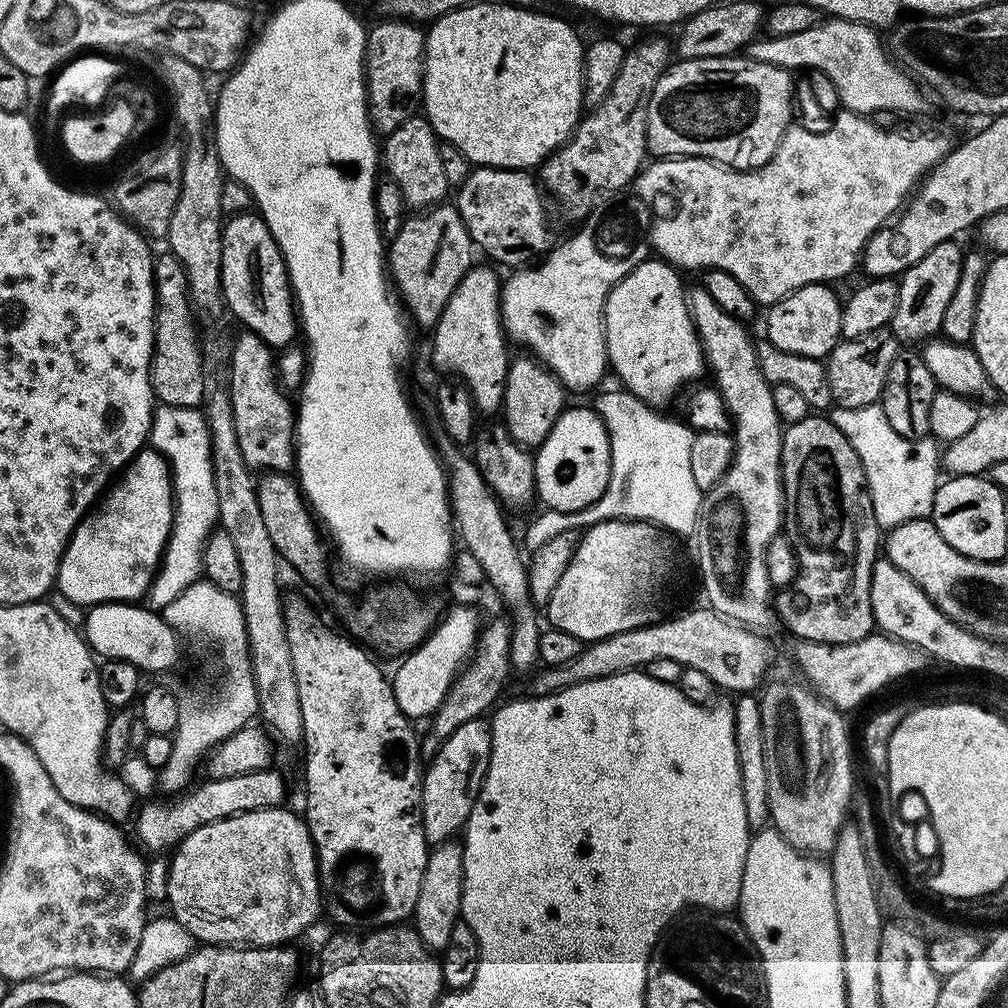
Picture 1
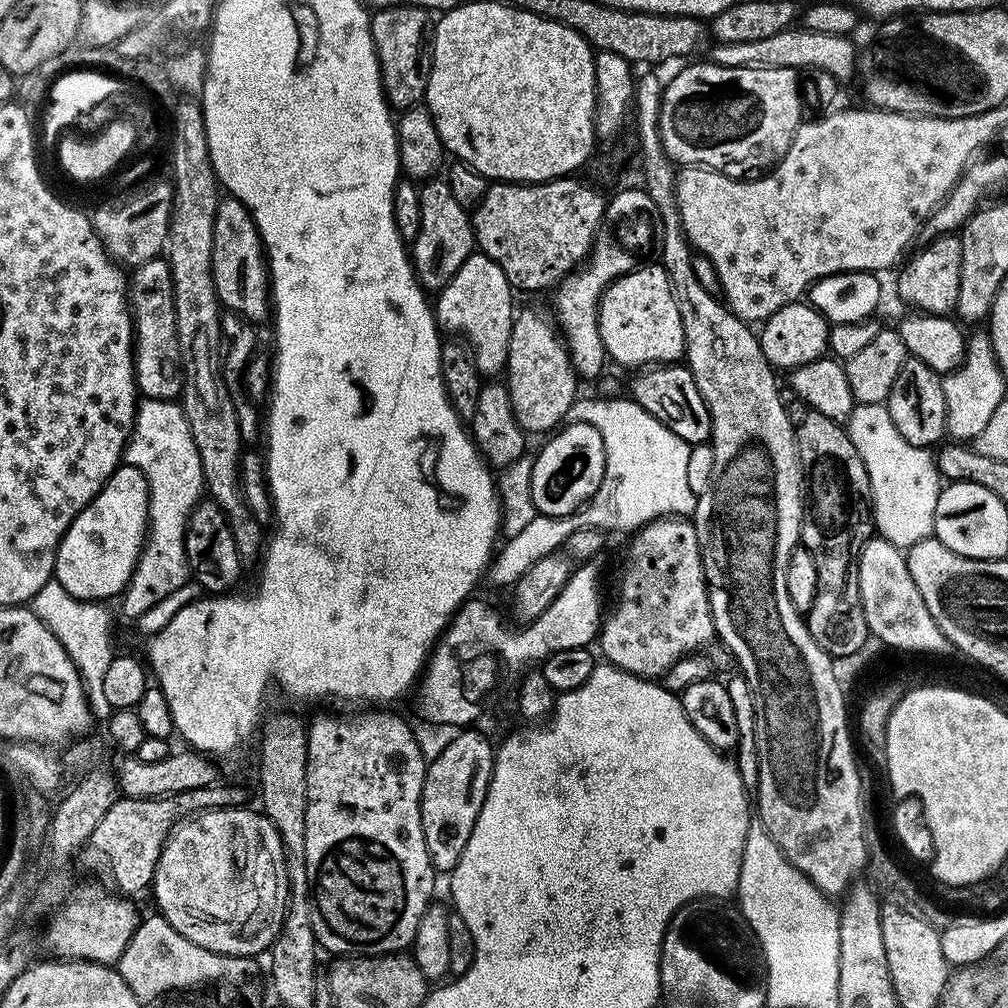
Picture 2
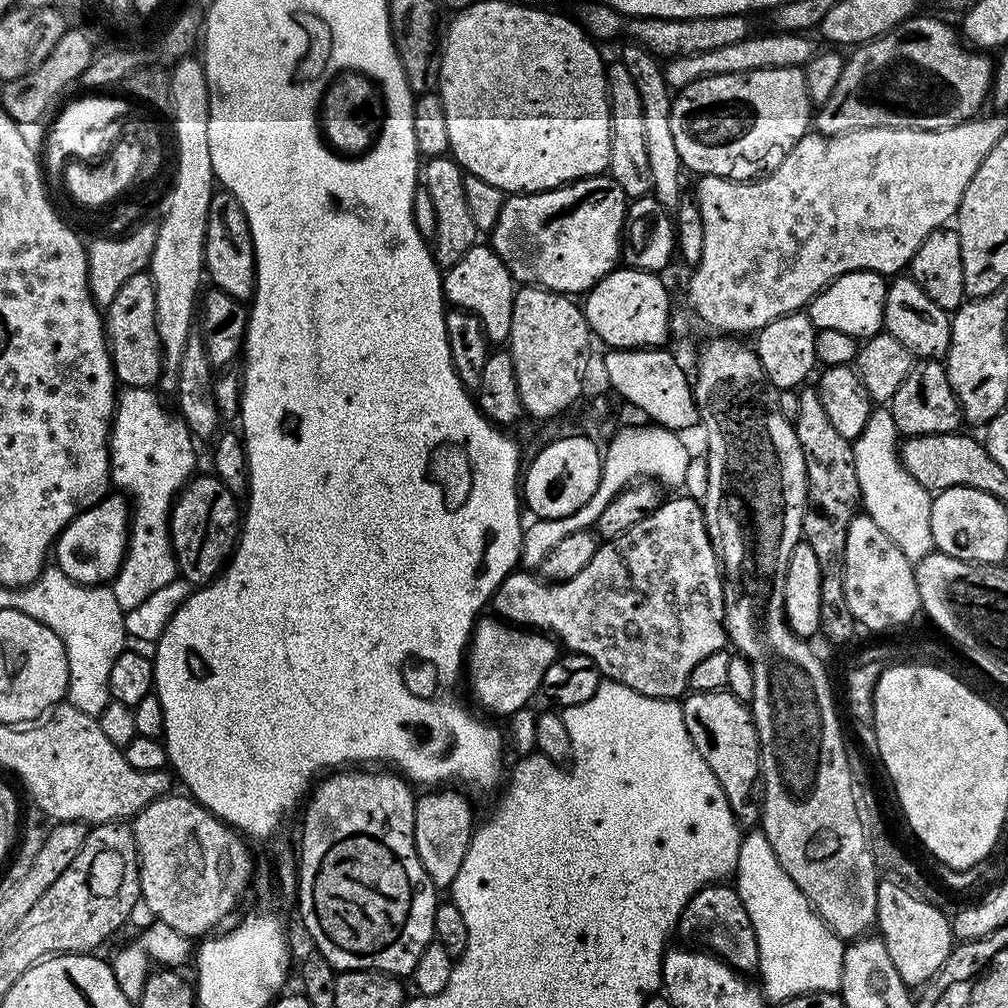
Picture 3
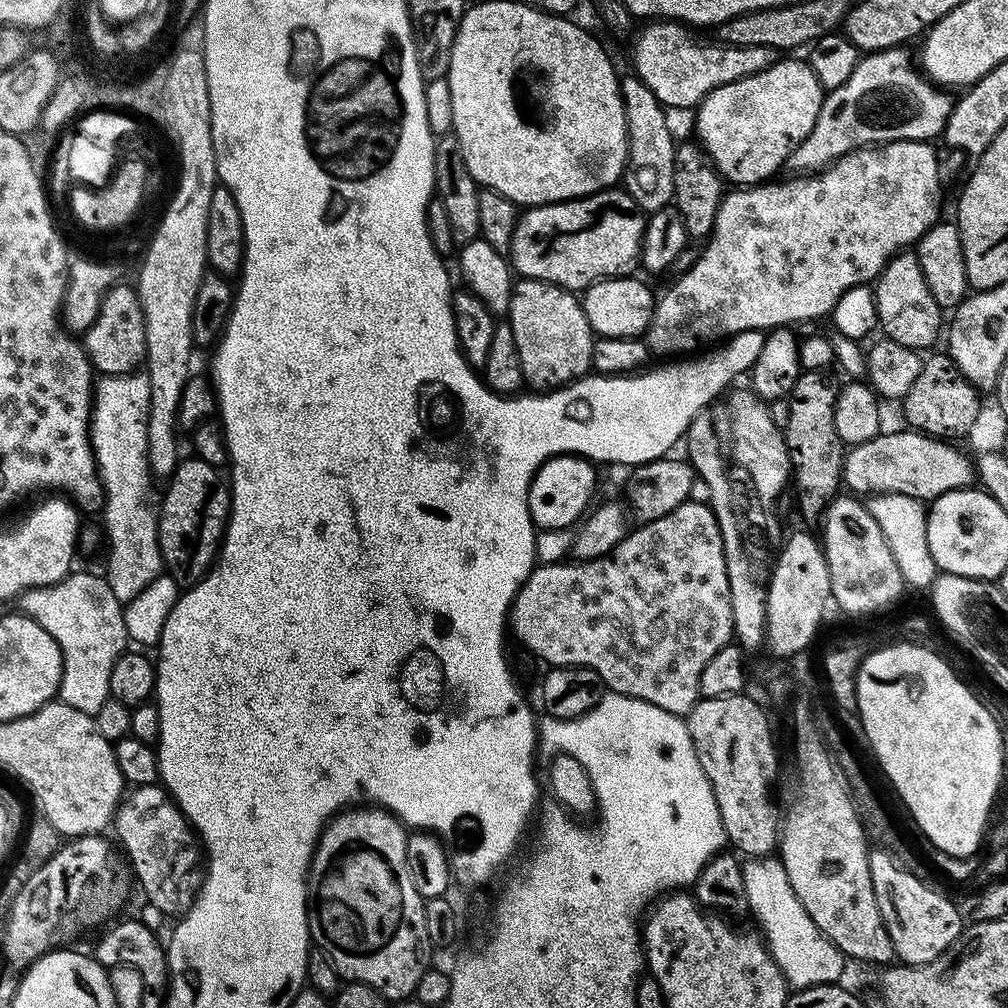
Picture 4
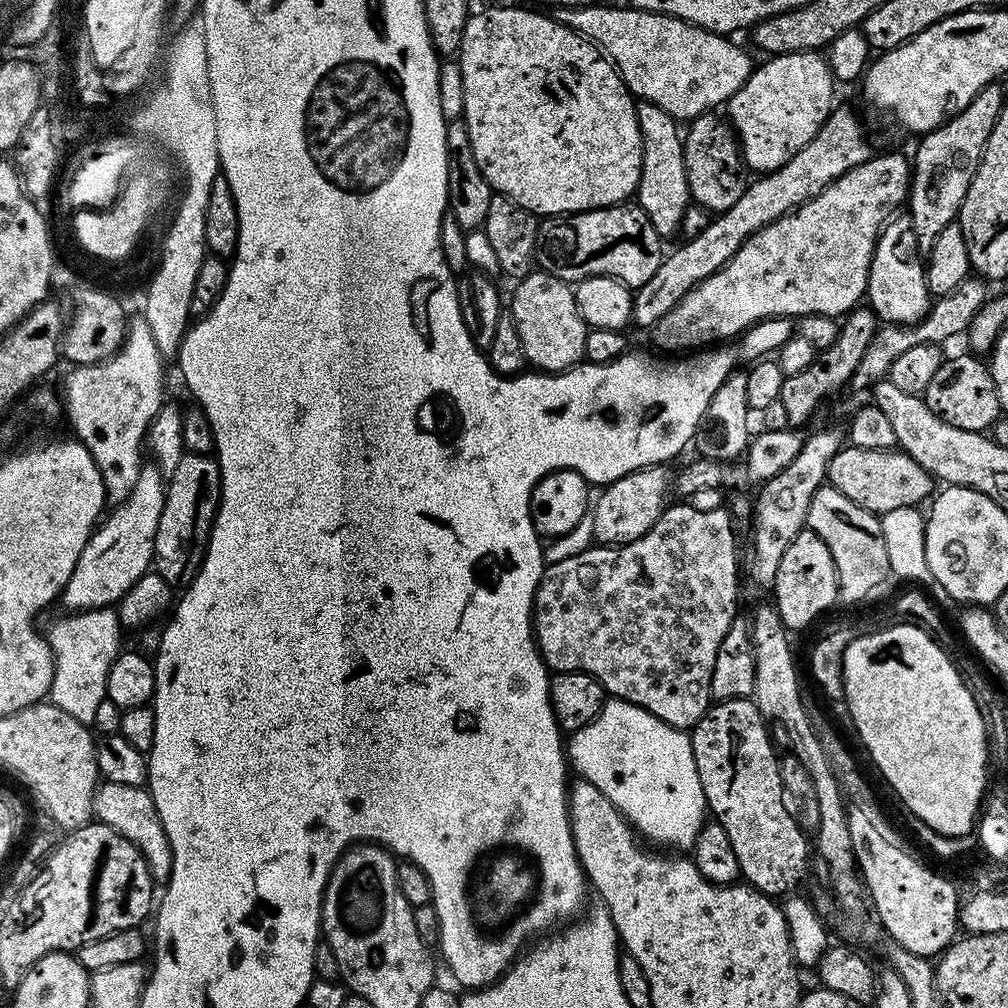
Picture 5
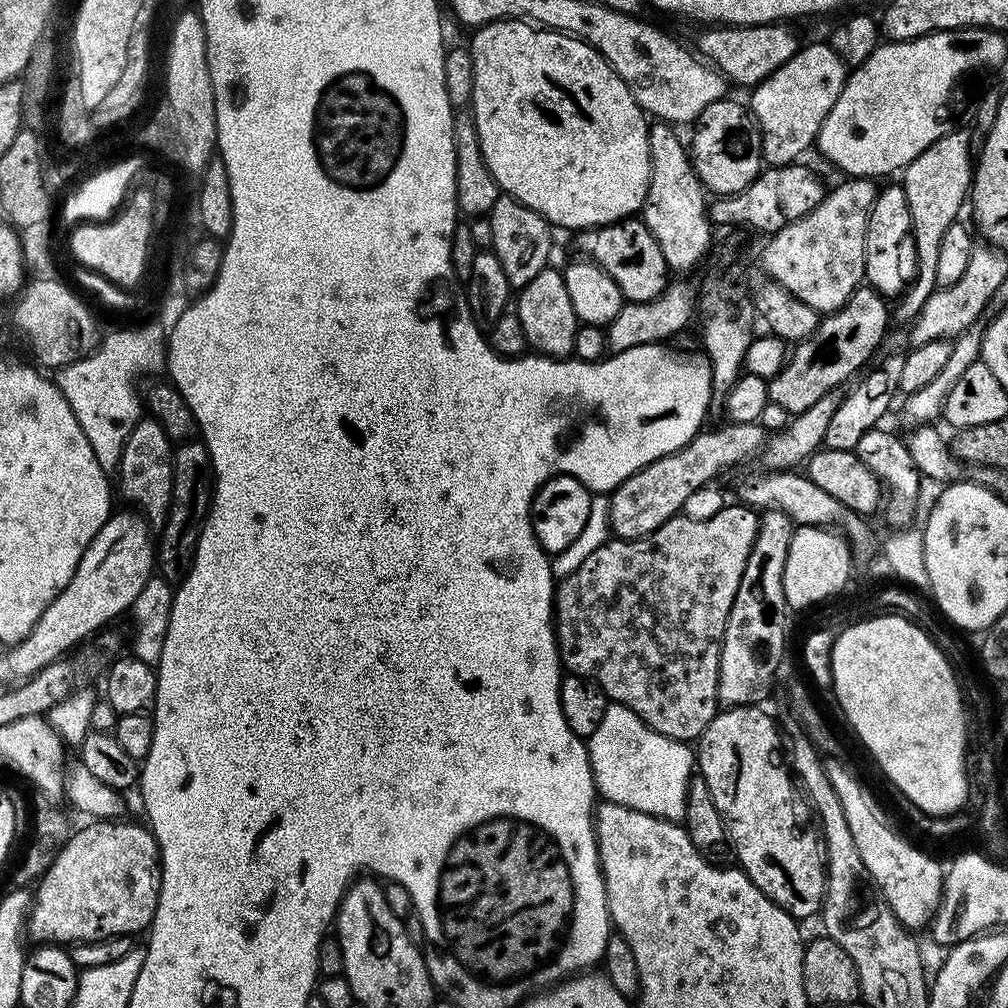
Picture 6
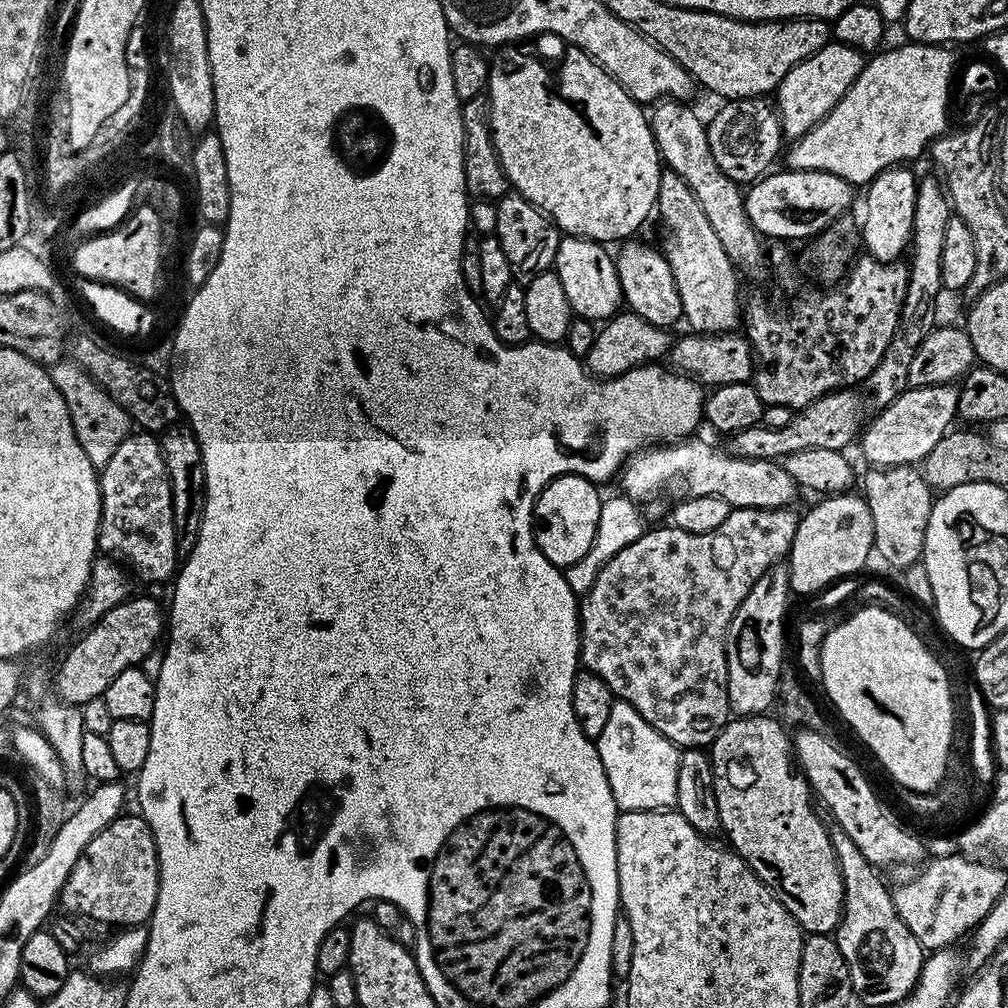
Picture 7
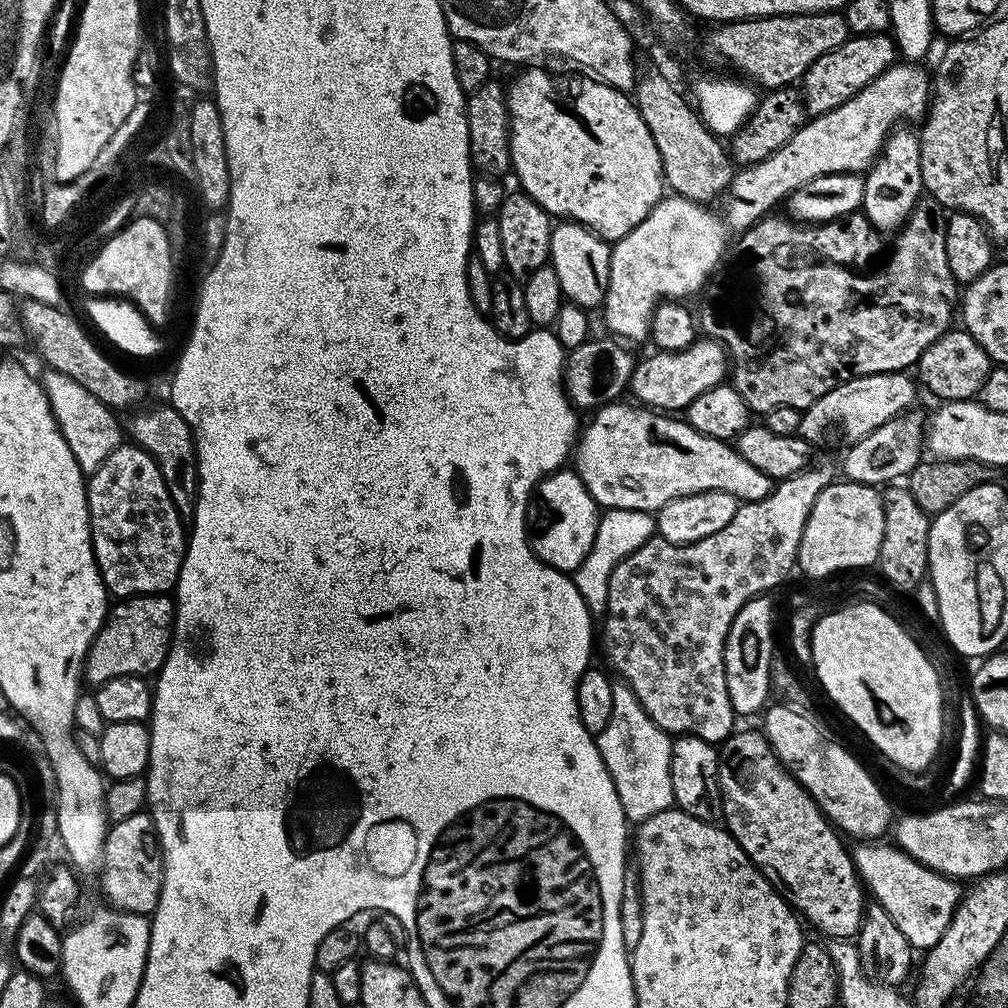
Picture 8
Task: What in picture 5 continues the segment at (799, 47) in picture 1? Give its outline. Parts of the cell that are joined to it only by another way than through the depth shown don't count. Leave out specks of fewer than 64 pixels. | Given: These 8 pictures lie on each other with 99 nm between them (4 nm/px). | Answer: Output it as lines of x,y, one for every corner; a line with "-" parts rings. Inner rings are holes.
562,8
559,9
560,23
573,28
580,35
592,41
607,56
616,68
616,73
624,79
625,86
633,97
654,102
662,106
666,114
675,116
677,121
687,122
704,112
711,112
727,105
729,98
752,77
754,63
735,44
735,39
719,32
711,32
697,24
679,20
677,16
667,16
661,12
647,12
641,8

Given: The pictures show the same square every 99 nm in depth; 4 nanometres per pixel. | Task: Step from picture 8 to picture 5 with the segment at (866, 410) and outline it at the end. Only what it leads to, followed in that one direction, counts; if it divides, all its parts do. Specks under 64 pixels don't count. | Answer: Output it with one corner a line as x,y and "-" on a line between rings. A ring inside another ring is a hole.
664,466
639,468
599,489
600,497
597,500
595,497
590,508
592,539
597,545
629,544
642,538
642,534
646,534
646,530
658,522
669,499
668,492
670,496
670,472
668,476
666,469

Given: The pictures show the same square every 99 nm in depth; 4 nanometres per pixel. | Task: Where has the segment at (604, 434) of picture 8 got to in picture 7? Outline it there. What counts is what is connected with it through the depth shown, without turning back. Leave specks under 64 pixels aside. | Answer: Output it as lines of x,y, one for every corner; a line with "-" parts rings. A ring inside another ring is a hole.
685,438
663,446
648,446
624,461
618,473
619,491
631,500
643,501
659,484
672,484
676,492
689,496
717,496
734,508
787,508
798,486
786,474
783,463
732,456
723,447
715,448
704,440

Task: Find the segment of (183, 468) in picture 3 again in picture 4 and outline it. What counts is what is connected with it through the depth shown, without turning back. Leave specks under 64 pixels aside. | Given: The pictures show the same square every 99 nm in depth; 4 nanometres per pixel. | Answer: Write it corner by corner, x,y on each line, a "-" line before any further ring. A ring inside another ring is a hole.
101,375
92,394
90,435
96,469
104,487
104,532
108,535
108,572
111,593
122,605
142,594
154,578
164,572
158,534
158,508
152,504
154,476
148,469
147,418
150,410
150,382
147,375

